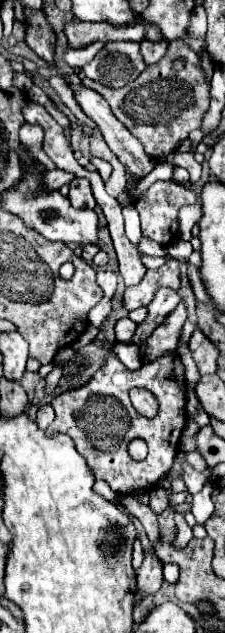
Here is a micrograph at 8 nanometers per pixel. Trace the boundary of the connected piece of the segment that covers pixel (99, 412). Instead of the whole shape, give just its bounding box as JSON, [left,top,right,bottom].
[47,350,185,496]

